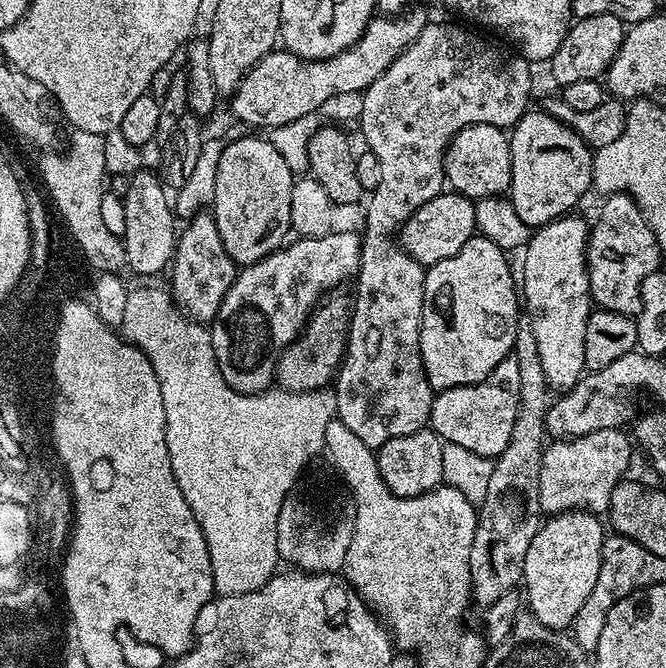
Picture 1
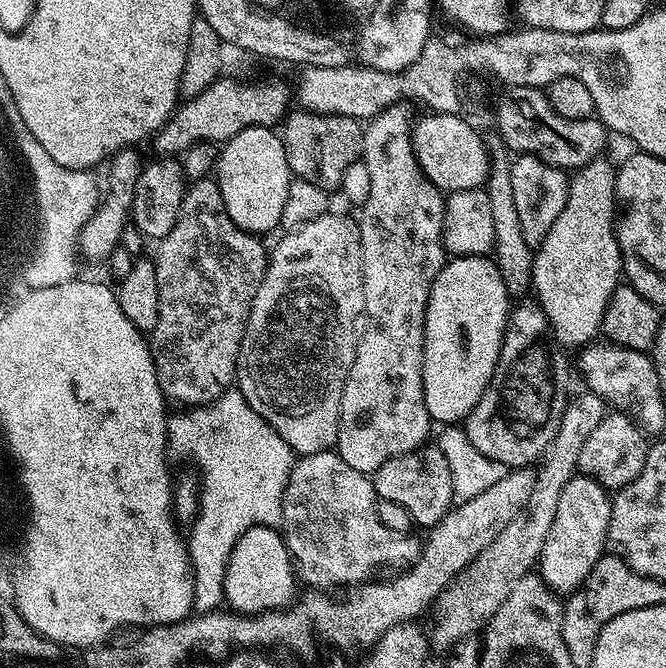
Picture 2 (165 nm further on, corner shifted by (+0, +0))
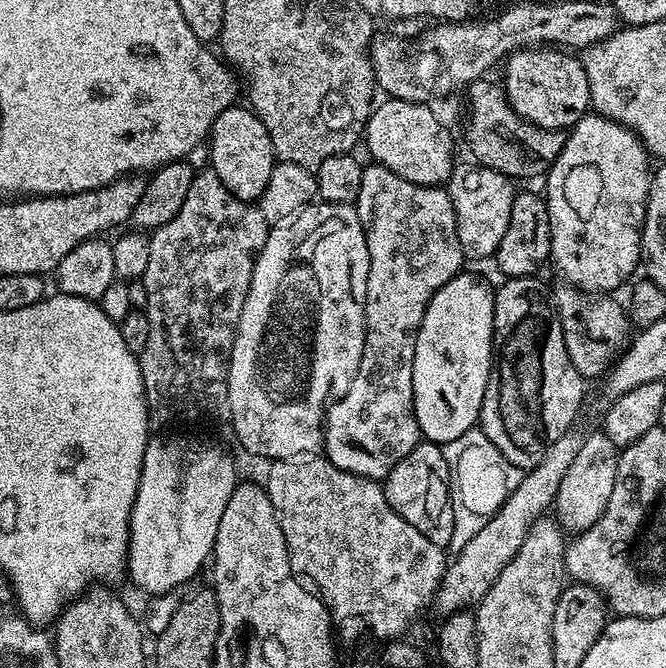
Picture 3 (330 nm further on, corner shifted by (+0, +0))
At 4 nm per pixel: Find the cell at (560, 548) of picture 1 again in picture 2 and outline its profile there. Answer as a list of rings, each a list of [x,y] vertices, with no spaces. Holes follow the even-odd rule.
[[[577,474],[566,482],[558,511],[554,513],[554,526],[550,526],[550,534],[546,534],[546,546],[542,546],[538,561],[538,574],[553,592],[571,594],[575,588],[580,588],[590,570],[594,570],[600,557],[605,555],[611,509],[609,489],[603,488],[593,476]]]

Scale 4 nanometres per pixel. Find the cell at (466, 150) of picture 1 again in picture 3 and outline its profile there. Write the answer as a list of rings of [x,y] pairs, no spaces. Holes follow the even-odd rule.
[[[385,99],[385,104],[377,103],[373,107],[372,115],[368,118],[366,129],[366,144],[371,159],[377,164],[384,165],[398,178],[406,178],[406,182],[426,184],[429,186],[444,186],[452,177],[454,161],[452,161],[452,136],[444,129],[444,124],[431,111],[427,104],[415,104],[405,100]]]

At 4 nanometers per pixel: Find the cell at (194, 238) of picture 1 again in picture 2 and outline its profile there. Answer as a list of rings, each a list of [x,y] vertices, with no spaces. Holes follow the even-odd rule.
[[[214,178],[193,180],[187,185],[184,201],[181,204],[181,209],[178,210],[177,221],[174,222],[173,229],[158,240],[160,249],[154,254],[158,282],[158,322],[150,333],[150,347],[154,370],[158,374],[158,386],[164,391],[165,401],[172,403],[173,400],[174,403],[180,404],[176,406],[183,406],[185,409],[198,408],[201,404],[212,404],[223,392],[227,392],[233,387],[238,376],[240,343],[244,337],[244,327],[248,321],[250,306],[254,302],[254,294],[262,282],[264,272],[268,269],[270,252],[266,244],[264,248],[264,244],[260,240],[263,239],[257,233],[242,230],[236,225],[234,218],[230,218],[230,214],[226,214],[226,202],[222,202],[222,190]]]

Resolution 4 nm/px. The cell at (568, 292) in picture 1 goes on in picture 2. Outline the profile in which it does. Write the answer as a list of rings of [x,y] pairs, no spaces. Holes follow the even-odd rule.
[[[605,158],[591,160],[589,164],[575,169],[568,182],[566,206],[558,214],[558,222],[550,226],[550,234],[535,249],[532,262],[532,288],[535,299],[546,314],[556,335],[556,341],[565,349],[579,350],[593,343],[601,335],[606,306],[622,280],[620,247],[616,241],[618,201],[616,198],[616,168]]]

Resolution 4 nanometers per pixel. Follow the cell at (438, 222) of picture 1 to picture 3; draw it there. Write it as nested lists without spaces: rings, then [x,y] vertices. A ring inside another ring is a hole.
[[[483,166],[473,167],[453,167],[452,177],[447,182],[446,191],[454,206],[454,218],[458,226],[458,242],[462,242],[465,257],[472,259],[473,256],[476,260],[484,260],[487,256],[488,259],[495,257],[498,246],[502,242],[502,234],[506,234],[506,230],[510,226],[510,210],[514,206],[517,189],[512,188],[513,181],[500,172]]]

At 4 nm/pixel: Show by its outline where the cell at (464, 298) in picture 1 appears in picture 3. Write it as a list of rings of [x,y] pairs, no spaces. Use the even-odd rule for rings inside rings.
[[[462,270],[426,306],[414,346],[414,414],[425,441],[441,446],[477,427],[494,367],[493,285]]]

